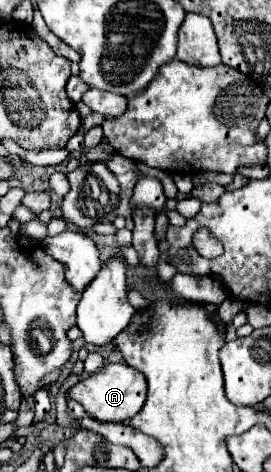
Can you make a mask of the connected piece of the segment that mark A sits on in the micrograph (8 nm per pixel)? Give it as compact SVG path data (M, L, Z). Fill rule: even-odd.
M108 364L102 370L84 376L84 380L70 388L68 396L80 402L86 414L98 422L124 422L142 408L146 400L146 380L128 364Z

